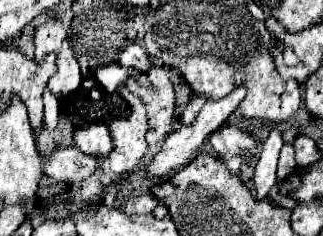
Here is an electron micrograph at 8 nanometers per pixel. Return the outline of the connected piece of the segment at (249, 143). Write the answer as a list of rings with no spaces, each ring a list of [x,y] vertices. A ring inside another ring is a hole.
[[[222,125],[218,131],[210,133],[208,141],[224,161],[228,161],[234,155],[250,157],[258,151],[258,143],[250,135],[244,135],[240,133],[240,129],[230,125]]]

